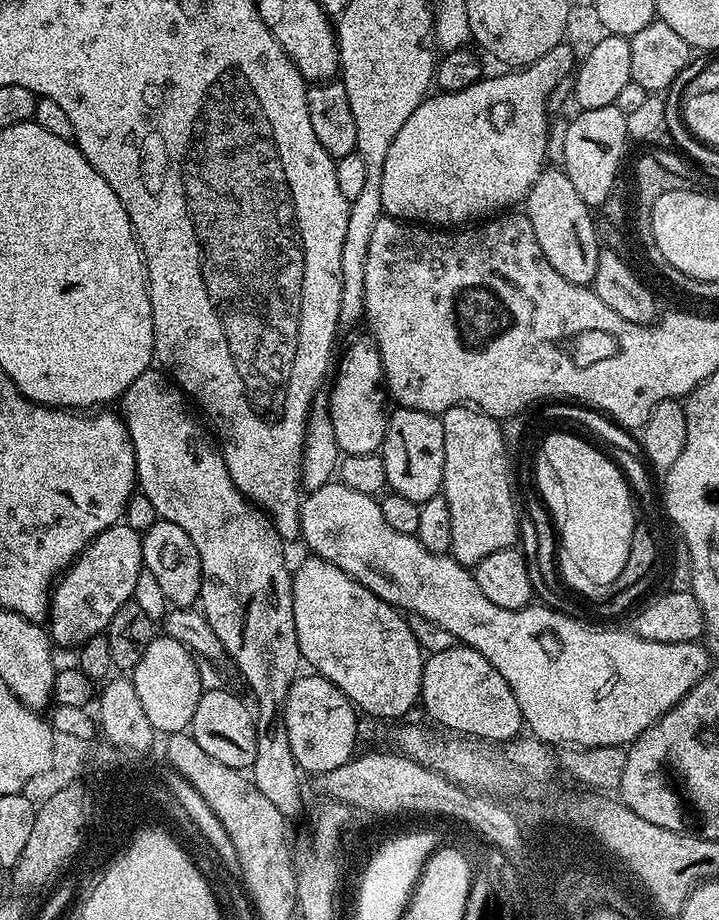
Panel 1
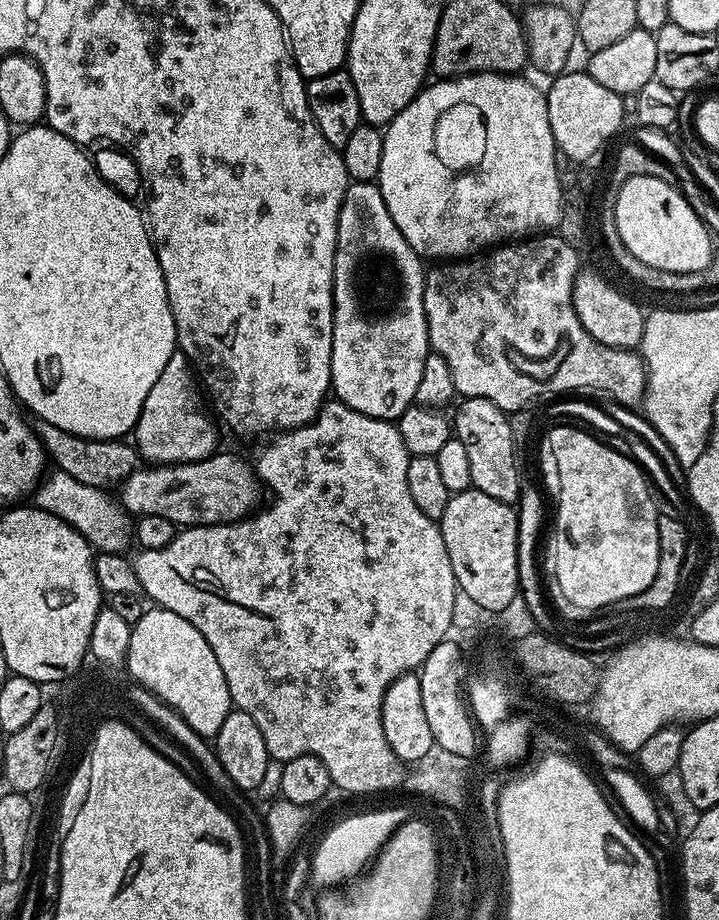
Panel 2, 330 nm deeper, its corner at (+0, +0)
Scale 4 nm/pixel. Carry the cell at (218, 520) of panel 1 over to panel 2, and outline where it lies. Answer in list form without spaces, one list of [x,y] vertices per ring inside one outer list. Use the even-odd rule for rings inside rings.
[[[177,350],[170,362],[166,362],[166,370],[158,374],[158,382],[154,382],[150,394],[146,394],[146,402],[142,402],[142,412],[134,429],[134,447],[143,459],[144,456],[148,459],[145,461],[149,465],[184,464],[188,460],[201,460],[217,451],[217,421],[204,413],[205,397],[202,392],[200,397],[199,391],[197,373],[189,364],[188,357]]]

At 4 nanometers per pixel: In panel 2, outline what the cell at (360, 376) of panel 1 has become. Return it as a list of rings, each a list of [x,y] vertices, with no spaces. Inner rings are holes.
[[[376,182],[349,183],[344,201],[338,214],[338,230],[336,231],[336,253],[334,254],[334,278],[332,279],[332,386],[331,391],[340,403],[350,406],[350,410],[358,410],[358,414],[366,414],[379,420],[399,421],[400,415],[411,408],[418,390],[418,381],[422,378],[422,366],[430,354],[428,346],[428,327],[424,313],[424,277],[425,261],[402,238],[402,230],[394,226],[394,218],[390,218],[390,210],[386,210],[386,202],[380,193],[380,185]]]

